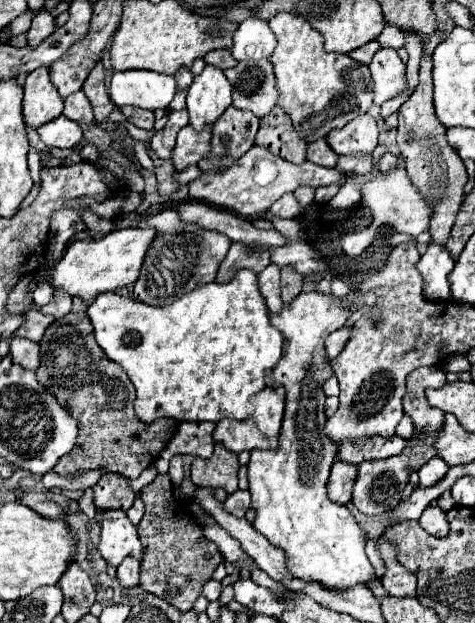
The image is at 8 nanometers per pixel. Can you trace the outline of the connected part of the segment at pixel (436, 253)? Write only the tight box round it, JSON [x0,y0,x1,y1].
[416,245,454,301]

